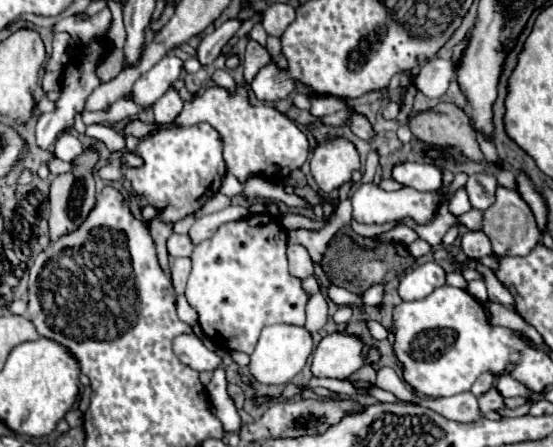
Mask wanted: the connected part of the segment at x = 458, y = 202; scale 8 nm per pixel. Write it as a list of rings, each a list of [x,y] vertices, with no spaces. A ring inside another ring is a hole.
[[[458,189],[450,201],[450,213],[454,215],[462,215],[462,213],[468,213],[472,209],[470,201],[468,201],[468,195],[464,189]]]

